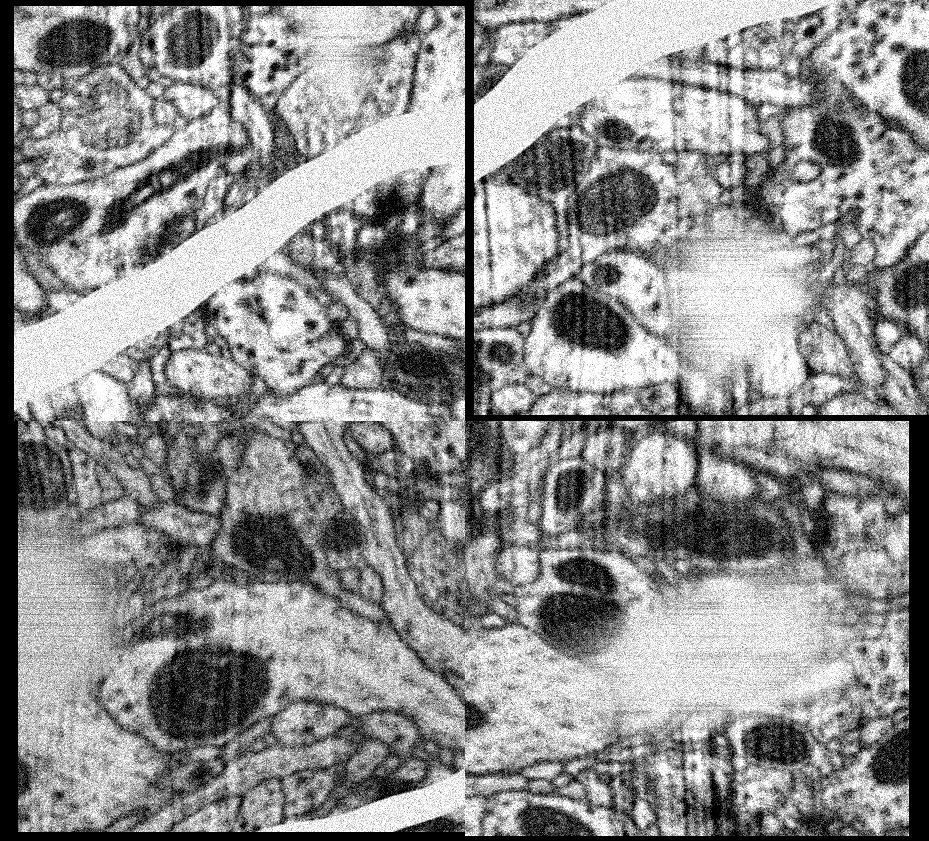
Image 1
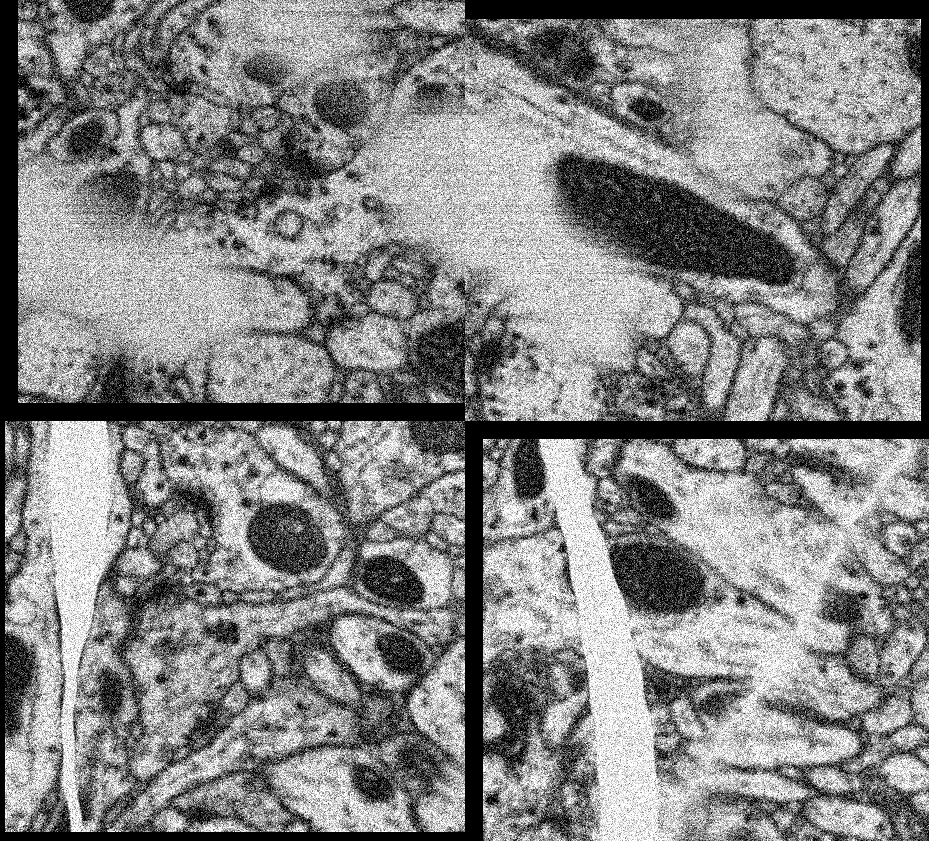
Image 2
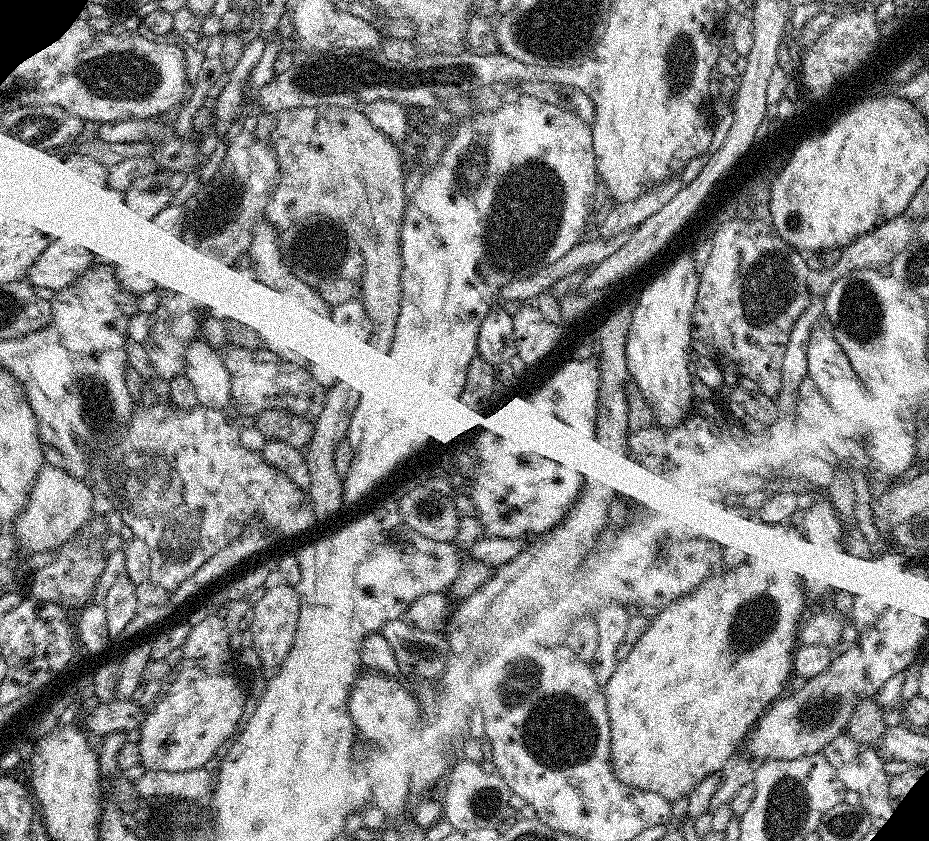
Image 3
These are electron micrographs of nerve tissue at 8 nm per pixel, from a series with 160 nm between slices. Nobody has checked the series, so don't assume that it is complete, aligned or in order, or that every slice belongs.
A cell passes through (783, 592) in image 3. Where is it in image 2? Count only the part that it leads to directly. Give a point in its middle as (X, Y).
(855, 72)

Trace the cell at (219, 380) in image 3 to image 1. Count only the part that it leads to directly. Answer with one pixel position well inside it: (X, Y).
(457, 523)

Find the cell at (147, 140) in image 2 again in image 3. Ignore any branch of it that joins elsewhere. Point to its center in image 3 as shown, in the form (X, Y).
(122, 603)

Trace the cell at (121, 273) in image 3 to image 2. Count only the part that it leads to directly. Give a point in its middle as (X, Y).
(387, 298)

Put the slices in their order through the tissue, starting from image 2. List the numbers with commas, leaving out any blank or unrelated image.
2, 1, 3

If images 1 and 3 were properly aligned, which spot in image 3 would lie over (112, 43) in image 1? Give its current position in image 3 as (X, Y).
(93, 453)

